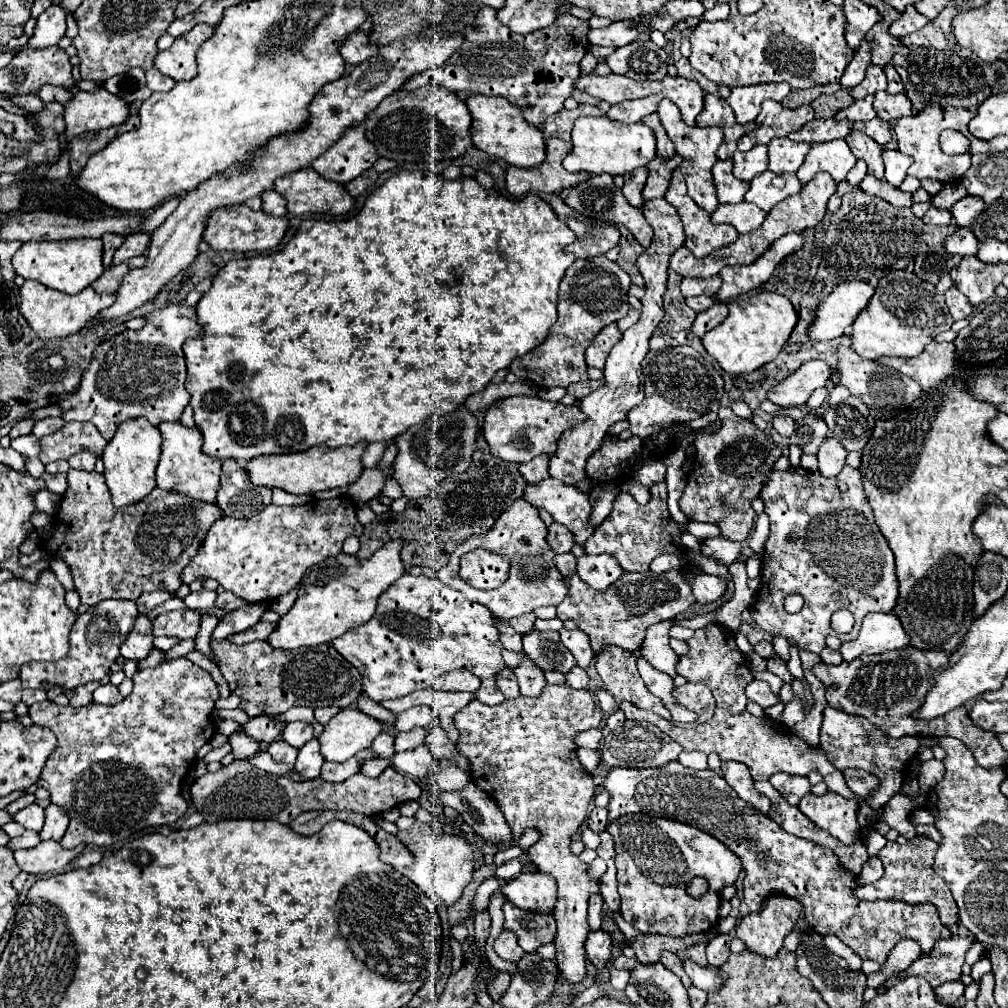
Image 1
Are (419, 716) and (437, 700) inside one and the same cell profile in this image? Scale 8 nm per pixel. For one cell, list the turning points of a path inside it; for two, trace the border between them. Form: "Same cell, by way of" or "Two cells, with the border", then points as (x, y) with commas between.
Two cells, with the border (396, 715), (405, 713), (407, 710), (409, 710), (409, 708), (426, 705), (426, 707), (431, 707), (437, 713), (439, 719), (438, 724)

